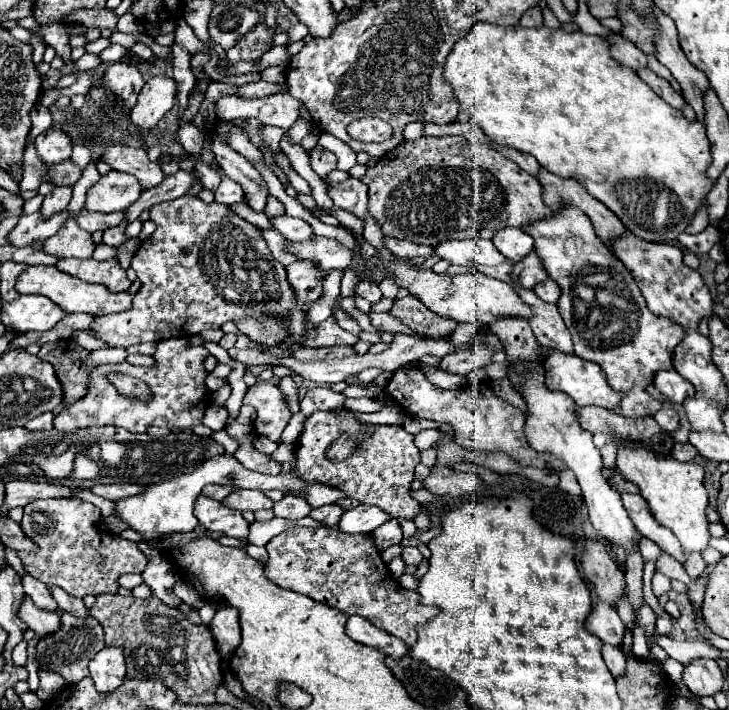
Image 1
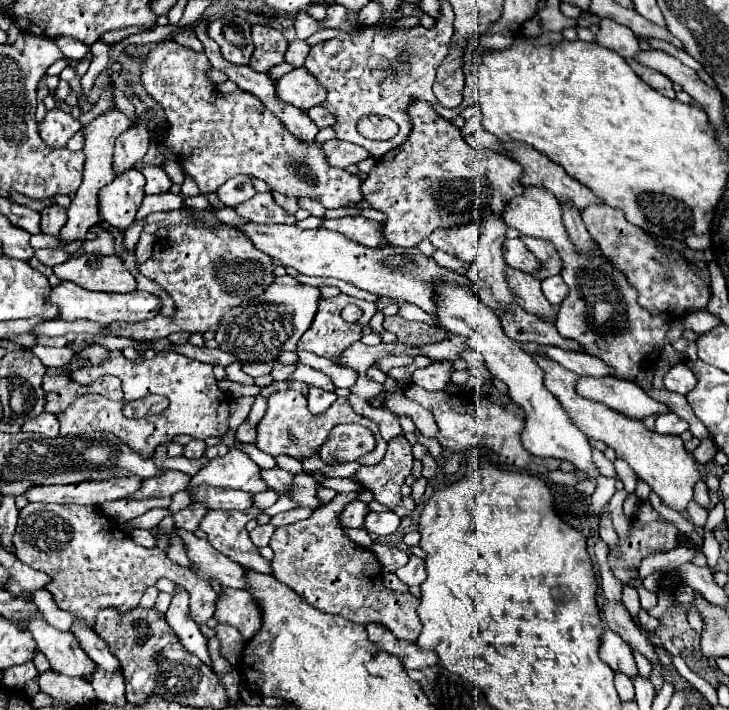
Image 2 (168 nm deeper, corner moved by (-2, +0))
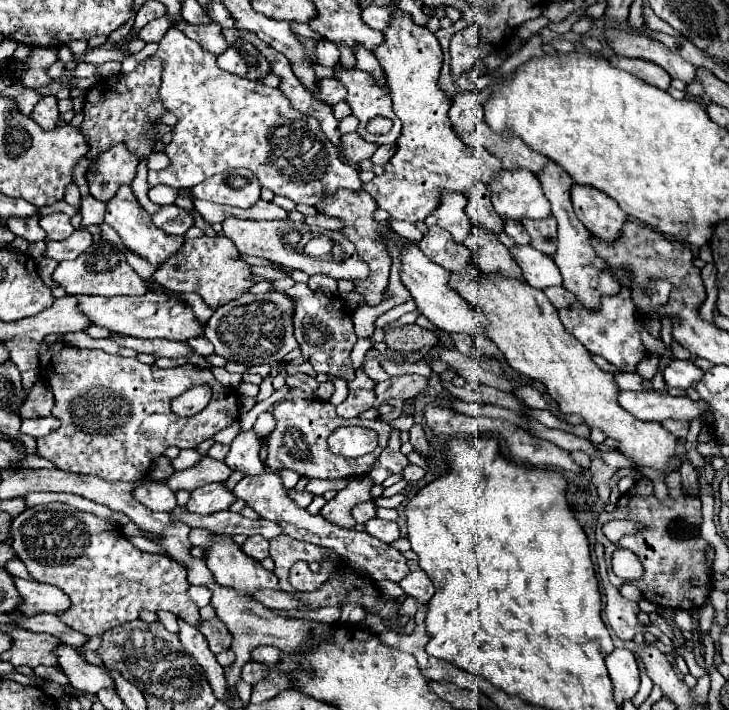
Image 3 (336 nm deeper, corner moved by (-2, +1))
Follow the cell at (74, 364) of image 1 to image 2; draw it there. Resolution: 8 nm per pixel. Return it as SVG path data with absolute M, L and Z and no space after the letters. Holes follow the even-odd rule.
M47 368L45 376L43 376L43 390L47 392L47 406L45 410L51 412L51 414L59 414L63 412L77 396L85 394L87 388L85 386L77 386L73 384L71 386L71 392L67 390L69 388L69 378L65 376L63 370L59 368Z

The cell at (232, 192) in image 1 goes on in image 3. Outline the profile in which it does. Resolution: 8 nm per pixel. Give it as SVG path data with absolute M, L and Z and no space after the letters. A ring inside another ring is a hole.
M231 169L203 181L201 185L195 185L193 195L197 199L247 209L259 201L261 185L251 171Z

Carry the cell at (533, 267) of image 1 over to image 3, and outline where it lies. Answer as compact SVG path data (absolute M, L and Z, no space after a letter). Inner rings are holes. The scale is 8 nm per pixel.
M547 217L543 221L523 221L525 231L531 237L531 245L549 257L557 251L557 221Z

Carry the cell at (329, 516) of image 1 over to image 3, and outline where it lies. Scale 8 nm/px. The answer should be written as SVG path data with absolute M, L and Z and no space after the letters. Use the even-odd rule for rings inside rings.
M365 501L365 503L359 503L353 507L353 517L357 523L365 523L369 519L375 517L375 503L373 501Z

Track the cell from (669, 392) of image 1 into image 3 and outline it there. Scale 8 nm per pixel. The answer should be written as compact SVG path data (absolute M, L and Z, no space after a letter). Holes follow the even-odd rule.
M673 359L669 363L669 367L663 371L663 377L665 377L665 383L669 387L689 389L689 387L695 387L701 381L703 371L699 367L695 367L691 361Z

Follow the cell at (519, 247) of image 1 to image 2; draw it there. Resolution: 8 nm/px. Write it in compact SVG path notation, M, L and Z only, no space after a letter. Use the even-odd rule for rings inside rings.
M519 238L505 240L503 248L505 248L503 256L505 256L507 266L517 268L517 270L527 272L527 274L535 274L539 270L539 260L529 252L529 248Z

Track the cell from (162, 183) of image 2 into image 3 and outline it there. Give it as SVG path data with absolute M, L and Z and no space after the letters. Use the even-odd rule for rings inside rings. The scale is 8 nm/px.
M169 185L149 187L149 199L157 205L173 205L177 199L177 189L171 189Z

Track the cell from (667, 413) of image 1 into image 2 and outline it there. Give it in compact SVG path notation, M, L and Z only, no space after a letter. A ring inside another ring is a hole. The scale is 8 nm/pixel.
M667 412L667 414L657 416L657 420L655 420L655 430L657 430L659 434L675 434L675 436L679 436L679 434L683 434L685 430L689 430L689 424L687 424L685 420L681 420L677 414Z

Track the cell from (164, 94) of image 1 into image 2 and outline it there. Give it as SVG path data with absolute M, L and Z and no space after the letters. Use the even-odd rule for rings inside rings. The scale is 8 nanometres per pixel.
M139 118L139 124L125 130L115 142L115 154L113 154L115 174L123 174L135 168L135 164L145 156L149 148L149 140L151 140L151 134L147 130L147 120Z

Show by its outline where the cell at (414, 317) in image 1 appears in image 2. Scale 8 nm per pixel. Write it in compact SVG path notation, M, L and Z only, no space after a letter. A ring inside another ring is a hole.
M385 316L383 328L387 332L393 332L397 336L397 342L403 342L409 346L433 344L447 338L447 332L443 328L433 328L423 322L409 322L401 316Z

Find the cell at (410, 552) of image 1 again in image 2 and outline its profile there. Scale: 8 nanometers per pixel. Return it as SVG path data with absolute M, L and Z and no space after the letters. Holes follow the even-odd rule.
M411 556L409 562L403 568L399 568L395 574L407 586L421 586L425 582L425 578L427 578L425 562L421 558L417 558L417 556Z

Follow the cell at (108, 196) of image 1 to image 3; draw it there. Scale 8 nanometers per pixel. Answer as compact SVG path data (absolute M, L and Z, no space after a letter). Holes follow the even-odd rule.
M121 185L119 191L115 193L115 197L107 203L105 223L111 225L111 227L119 233L119 237L121 237L121 241L123 241L123 245L125 245L127 249L131 249L133 253L137 253L137 255L141 255L143 259L147 259L153 267L161 265L167 257L171 257L171 253L175 253L175 251L183 245L183 241L185 241L181 235L167 235L165 231L157 229L157 227L151 223L151 217L147 215L147 211L145 211L145 209L139 205L139 201L135 199L131 185Z

